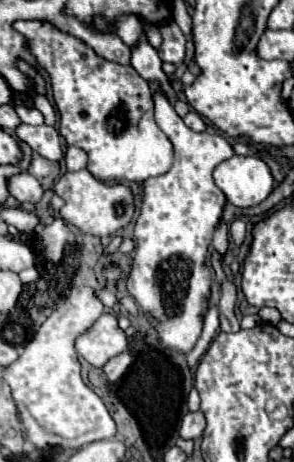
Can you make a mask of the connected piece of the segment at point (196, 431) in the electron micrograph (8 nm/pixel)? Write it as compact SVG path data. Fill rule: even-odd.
M189 411L183 421L181 421L181 437L183 439L199 439L205 431L205 425L207 425L207 419L201 411Z

